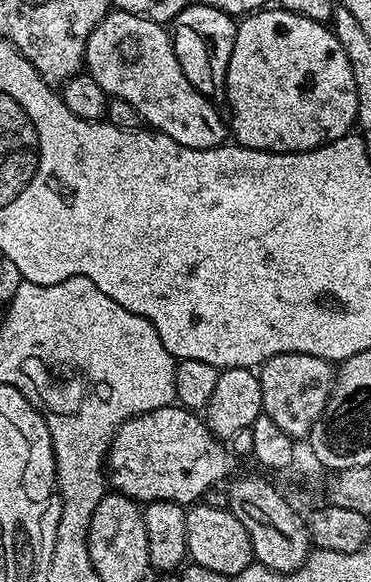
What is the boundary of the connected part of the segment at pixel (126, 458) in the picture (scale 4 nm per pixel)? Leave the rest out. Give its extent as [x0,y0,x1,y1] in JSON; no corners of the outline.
[105,405,237,505]

